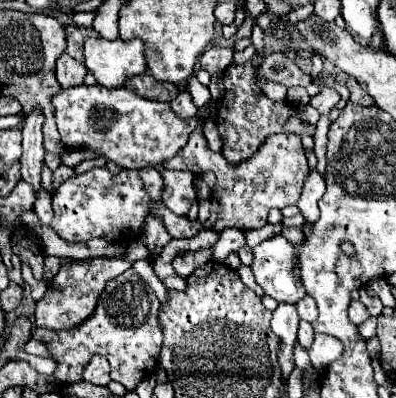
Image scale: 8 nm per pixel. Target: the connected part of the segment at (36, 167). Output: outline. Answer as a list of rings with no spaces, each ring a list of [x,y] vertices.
[[[35,107],[35,111],[25,115],[23,123],[23,157],[21,157],[21,177],[35,187],[35,195],[43,189],[41,185],[41,169],[43,169],[43,111]]]

